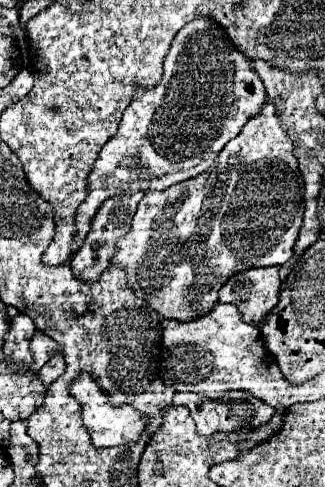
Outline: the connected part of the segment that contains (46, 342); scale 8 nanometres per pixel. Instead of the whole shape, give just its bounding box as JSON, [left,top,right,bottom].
[20,331,60,373]

